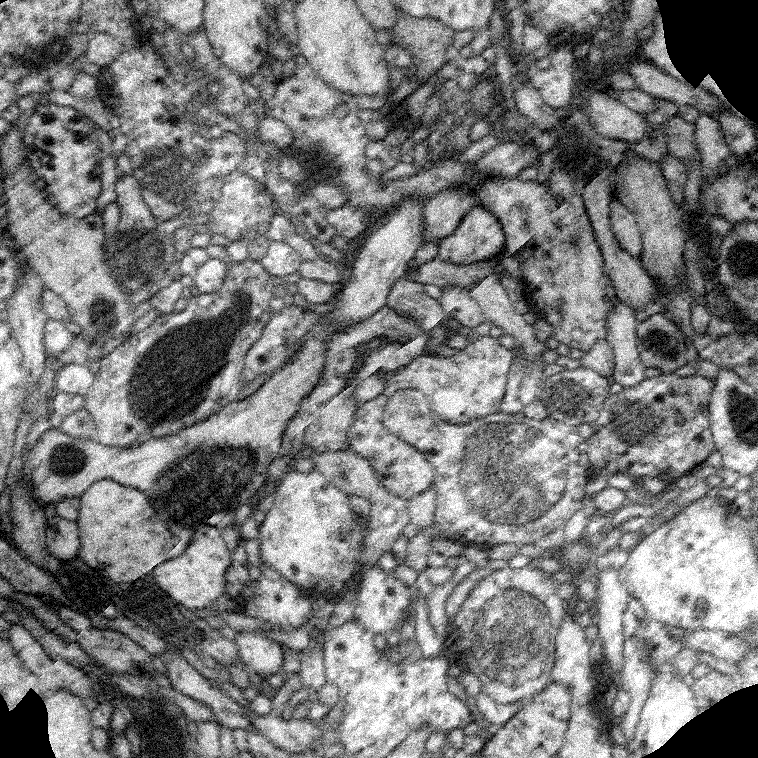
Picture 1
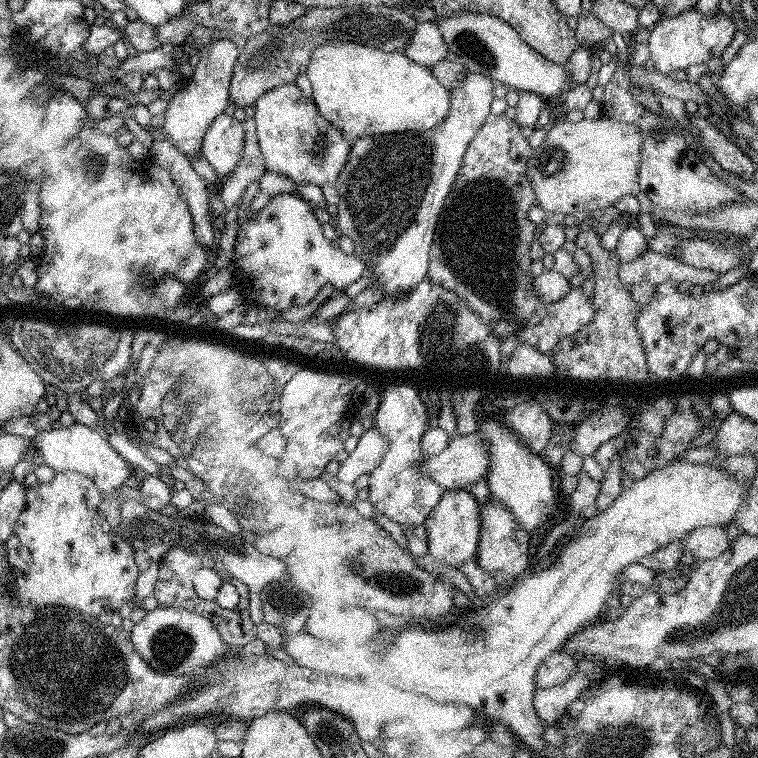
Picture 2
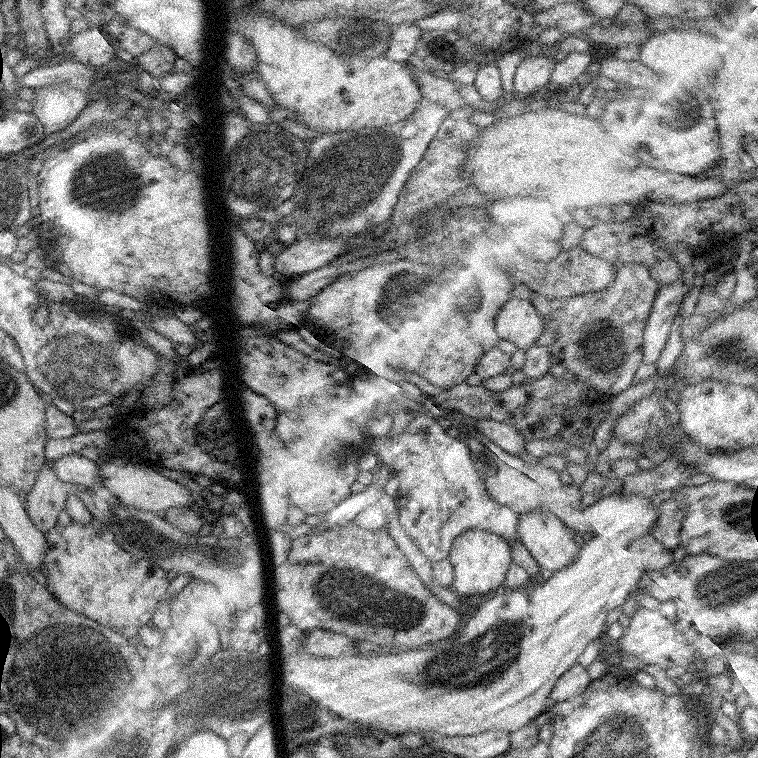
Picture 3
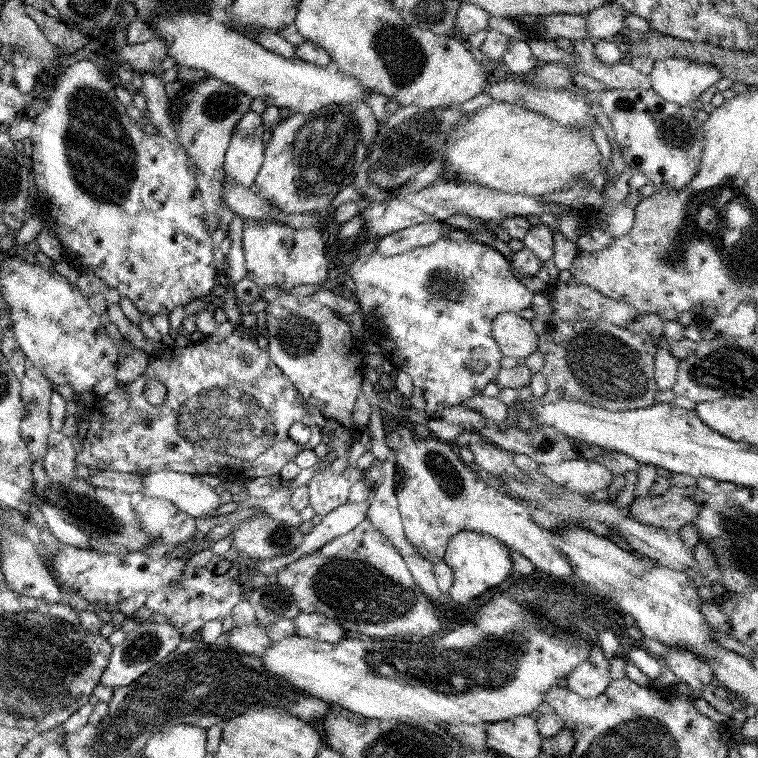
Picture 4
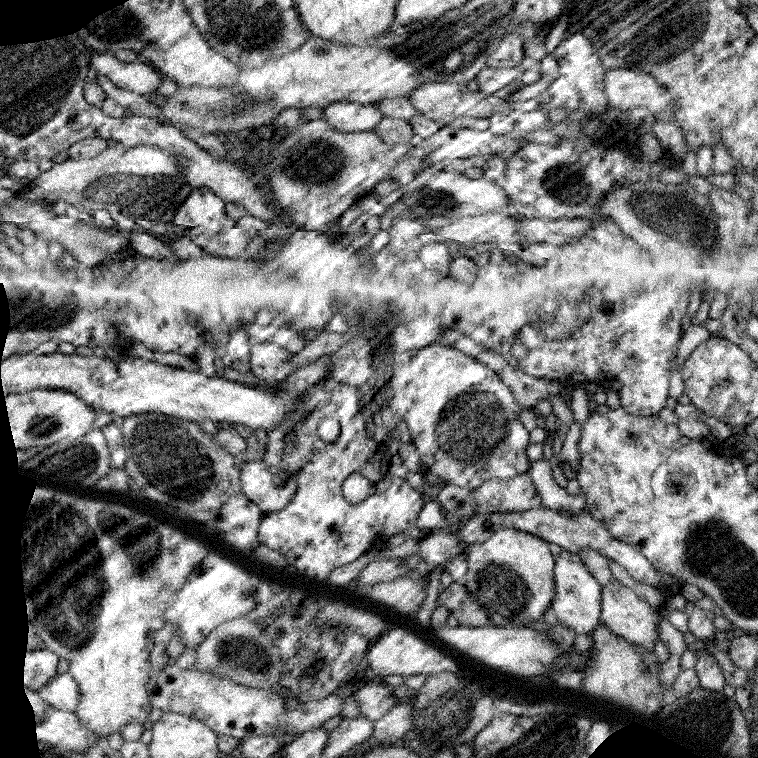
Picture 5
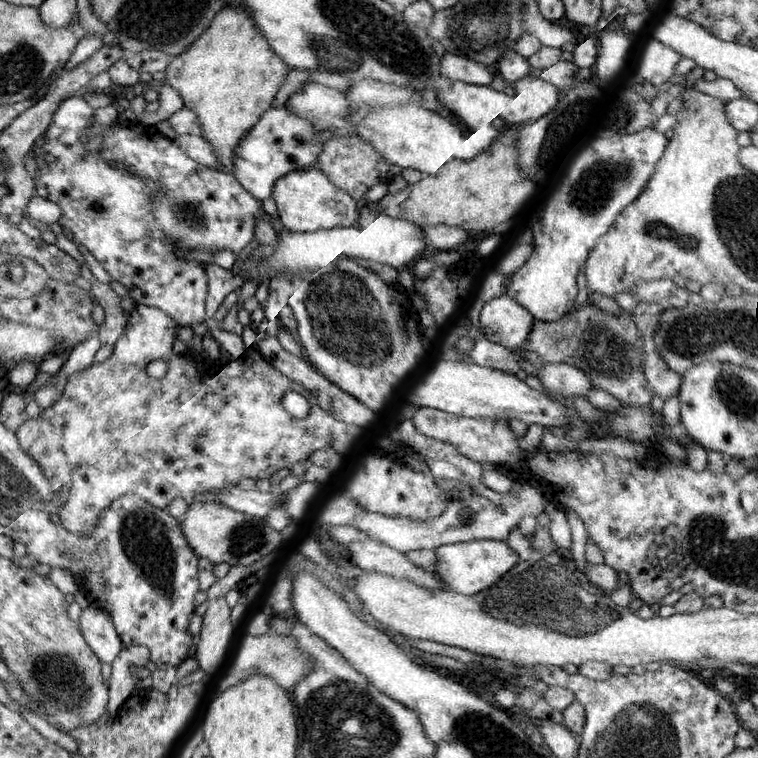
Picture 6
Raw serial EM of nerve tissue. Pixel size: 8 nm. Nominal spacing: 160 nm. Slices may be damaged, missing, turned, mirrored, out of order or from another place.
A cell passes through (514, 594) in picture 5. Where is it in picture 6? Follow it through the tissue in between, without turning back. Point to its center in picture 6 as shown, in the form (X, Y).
(305, 201)

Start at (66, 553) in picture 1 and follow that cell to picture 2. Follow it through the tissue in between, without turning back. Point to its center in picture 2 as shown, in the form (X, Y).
(428, 45)

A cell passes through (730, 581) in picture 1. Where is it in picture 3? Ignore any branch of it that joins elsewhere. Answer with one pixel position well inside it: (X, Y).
(87, 568)

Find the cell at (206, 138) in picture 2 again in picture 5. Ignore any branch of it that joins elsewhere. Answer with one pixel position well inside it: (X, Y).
(577, 593)

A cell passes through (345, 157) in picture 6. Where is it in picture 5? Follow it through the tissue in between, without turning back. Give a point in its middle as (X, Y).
(466, 611)

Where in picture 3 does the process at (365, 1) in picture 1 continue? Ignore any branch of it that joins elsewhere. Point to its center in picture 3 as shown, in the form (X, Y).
(649, 553)

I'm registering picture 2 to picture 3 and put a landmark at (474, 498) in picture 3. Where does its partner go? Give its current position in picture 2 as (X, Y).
(455, 482)

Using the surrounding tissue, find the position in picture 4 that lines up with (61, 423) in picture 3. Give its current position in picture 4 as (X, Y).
(58, 425)

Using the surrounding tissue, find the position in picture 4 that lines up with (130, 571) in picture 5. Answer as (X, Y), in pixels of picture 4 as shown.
(687, 245)

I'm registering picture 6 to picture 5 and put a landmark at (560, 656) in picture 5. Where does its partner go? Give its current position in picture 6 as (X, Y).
(285, 104)

